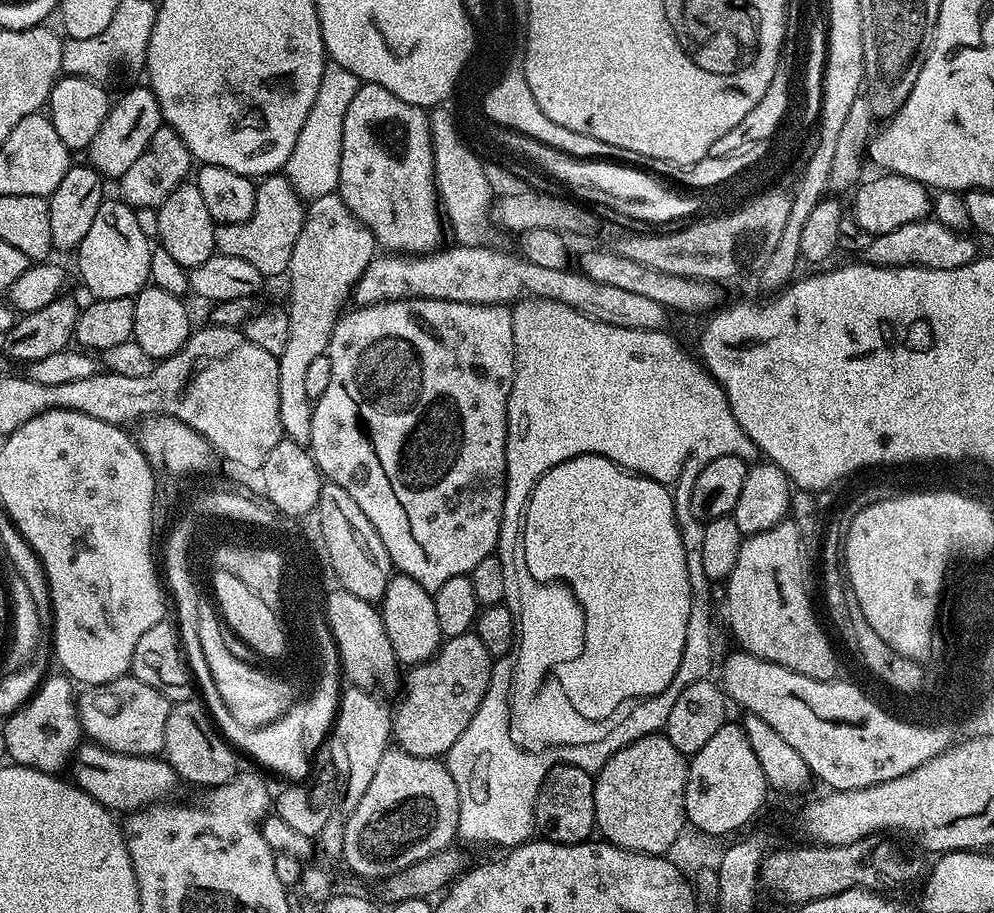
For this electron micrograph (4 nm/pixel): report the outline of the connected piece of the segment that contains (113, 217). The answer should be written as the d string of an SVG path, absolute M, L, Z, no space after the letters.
M105 198L94 214L94 223L90 226L86 238L74 249L76 268L80 271L80 280L88 287L89 297L97 300L106 298L135 297L149 287L150 258L154 244L148 241L144 228L140 225L137 209L122 198Z

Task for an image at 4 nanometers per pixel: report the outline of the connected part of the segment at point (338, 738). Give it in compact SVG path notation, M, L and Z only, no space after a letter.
M348 686L341 691L340 702L336 710L336 719L331 728L331 733L326 740L326 749L328 748L328 756L332 759L330 764L331 771L335 772L339 783L342 787L338 792L336 807L332 809L332 817L330 822L326 822L326 826L322 826L318 837L318 848L325 852L328 856L339 857L344 850L344 823L350 818L350 814L354 810L354 806L358 806L358 802L362 802L362 794L366 794L366 786L370 786L370 781L374 779L374 774L378 770L378 762L382 762L382 754L386 754L392 740L392 713L393 709L388 708L375 696L375 691L367 688L357 688Z

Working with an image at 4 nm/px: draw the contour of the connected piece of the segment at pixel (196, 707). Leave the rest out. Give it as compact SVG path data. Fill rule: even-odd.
M199 699L182 700L169 707L162 756L183 783L201 784L201 789L207 790L230 782L238 775L235 755L232 744L221 735Z

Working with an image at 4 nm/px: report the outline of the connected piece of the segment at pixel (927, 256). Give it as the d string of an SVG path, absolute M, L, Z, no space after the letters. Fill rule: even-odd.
M925 218L906 222L906 226L898 226L898 230L890 230L881 236L873 236L862 256L867 263L883 268L905 268L916 264L920 268L954 270L977 259L976 244L971 238L964 232L955 232L942 226L937 220Z

